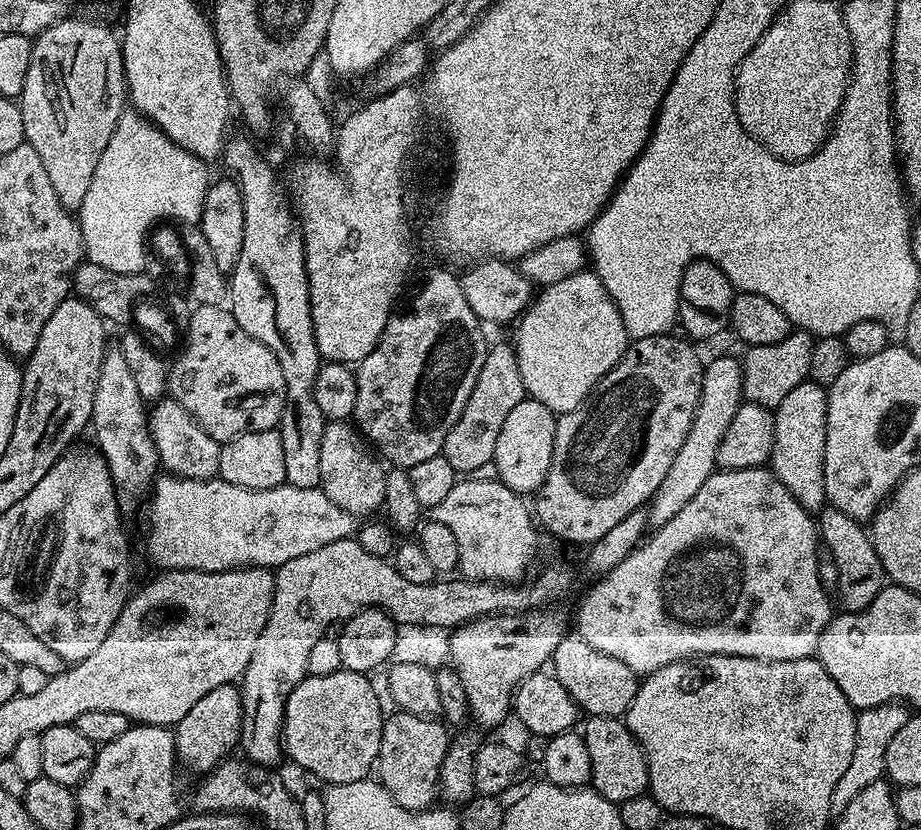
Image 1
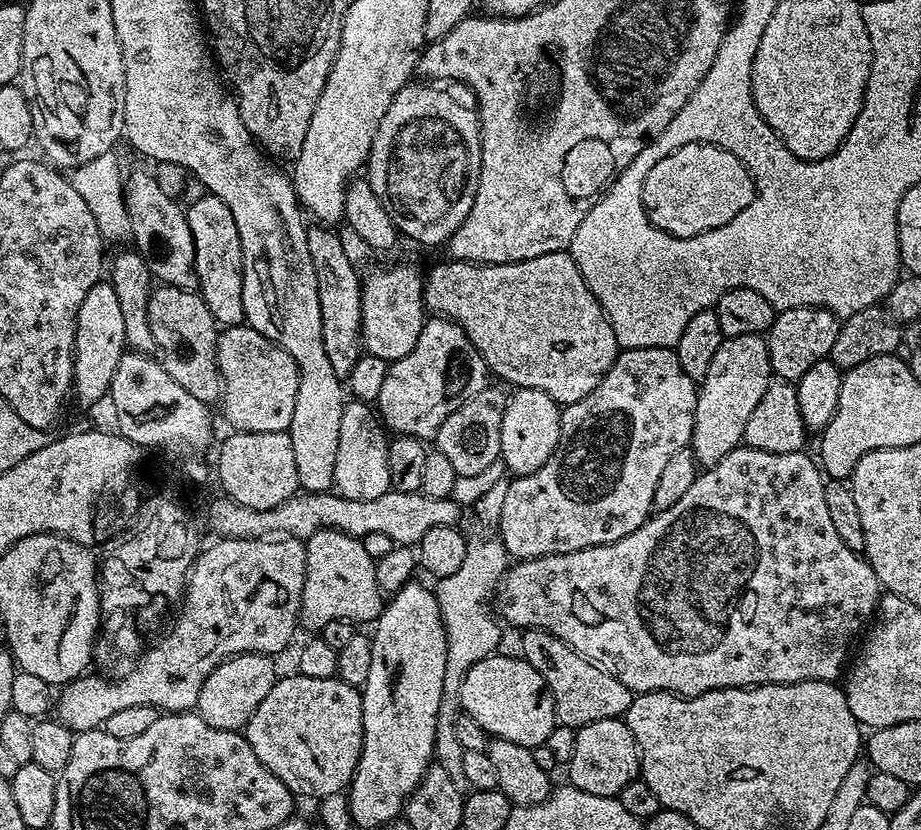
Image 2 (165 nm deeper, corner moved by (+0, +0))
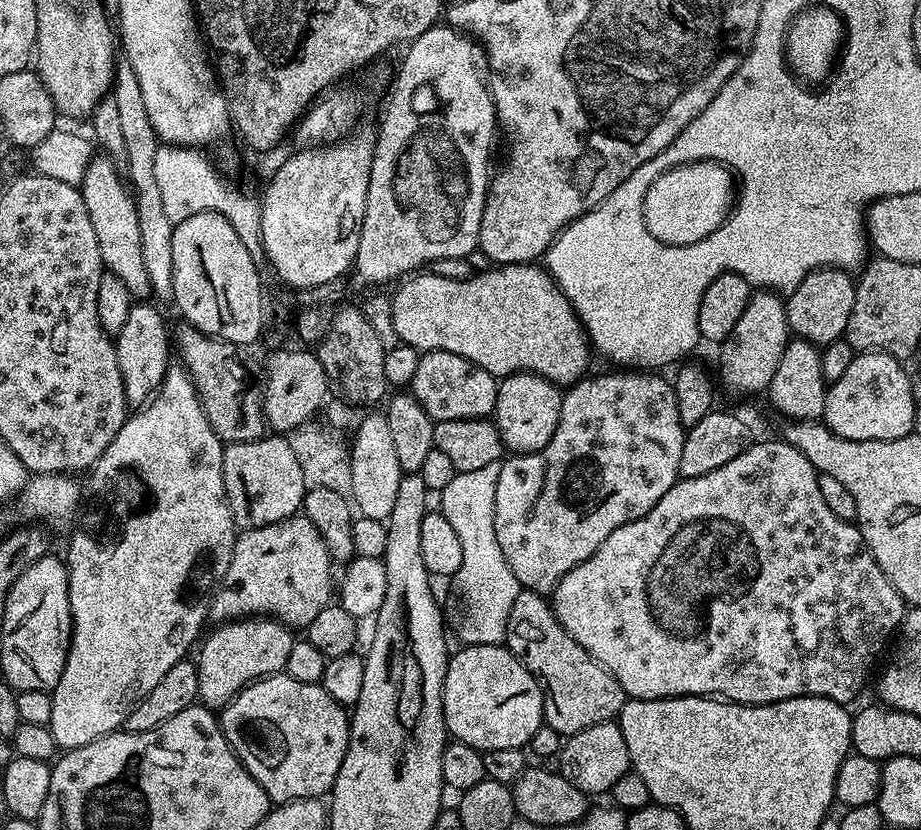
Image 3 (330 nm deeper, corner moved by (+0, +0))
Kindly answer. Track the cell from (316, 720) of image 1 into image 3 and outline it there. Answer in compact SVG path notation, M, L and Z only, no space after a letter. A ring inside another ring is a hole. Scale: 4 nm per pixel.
M287 674L265 676L247 684L229 704L219 709L220 729L234 754L247 772L266 790L269 801L311 800L331 793L348 749L350 716L320 684L307 684Z

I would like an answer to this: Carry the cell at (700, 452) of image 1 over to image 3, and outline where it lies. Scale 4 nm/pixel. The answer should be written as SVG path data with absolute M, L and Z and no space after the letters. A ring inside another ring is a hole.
M772 290L757 291L748 299L742 318L738 318L734 330L722 342L720 352L720 372L724 380L736 392L763 393L782 362L782 354L790 339L788 310L783 299L776 297Z

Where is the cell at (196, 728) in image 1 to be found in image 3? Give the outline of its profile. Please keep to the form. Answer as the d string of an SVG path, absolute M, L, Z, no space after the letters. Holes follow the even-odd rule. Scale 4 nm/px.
M233 618L217 623L215 627L212 633L209 631L203 637L204 645L203 640L199 645L196 669L199 699L209 709L219 710L229 704L247 684L284 672L294 632L289 625L275 618Z

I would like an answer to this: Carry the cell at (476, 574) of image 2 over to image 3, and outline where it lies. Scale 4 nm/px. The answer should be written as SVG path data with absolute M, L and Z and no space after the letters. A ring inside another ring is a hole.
M500 464L481 466L478 470L457 472L447 486L439 489L440 504L438 511L450 522L450 527L458 533L458 542L462 542L462 566L456 572L454 580L464 587L464 605L460 612L466 618L460 624L460 636L465 645L498 644L504 640L506 622L510 618L510 606L514 606L514 598L518 598L521 586L518 578L510 570L506 558L502 554L502 546L498 546L498 534L494 534L494 490L498 490L498 474Z

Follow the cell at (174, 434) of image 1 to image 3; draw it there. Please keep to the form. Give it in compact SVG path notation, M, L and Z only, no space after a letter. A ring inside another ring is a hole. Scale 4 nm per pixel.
M152 302L133 303L130 314L126 318L126 326L122 326L122 330L114 336L126 398L132 406L143 405L145 401L155 396L170 363L170 357L168 357L170 328L168 332L167 326L164 325L164 316L155 306L157 307Z

